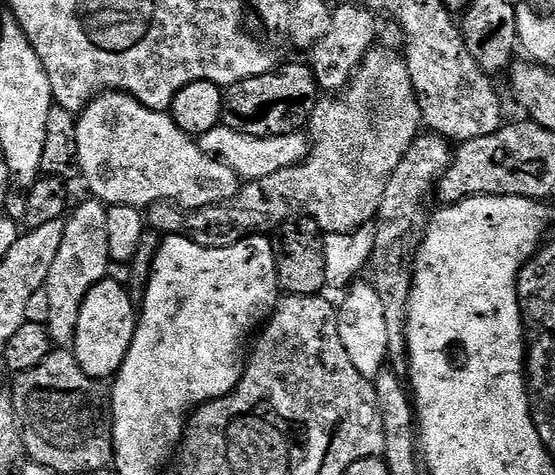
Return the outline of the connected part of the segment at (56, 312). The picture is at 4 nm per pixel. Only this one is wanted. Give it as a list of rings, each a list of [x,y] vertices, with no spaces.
[[[88,198],[76,210],[74,208],[65,221],[62,245],[54,256],[54,263],[50,266],[44,287],[50,301],[45,327],[55,345],[66,346],[75,339],[78,317],[86,294],[109,273],[107,270],[112,263],[107,241],[107,213],[108,208],[103,201]]]

